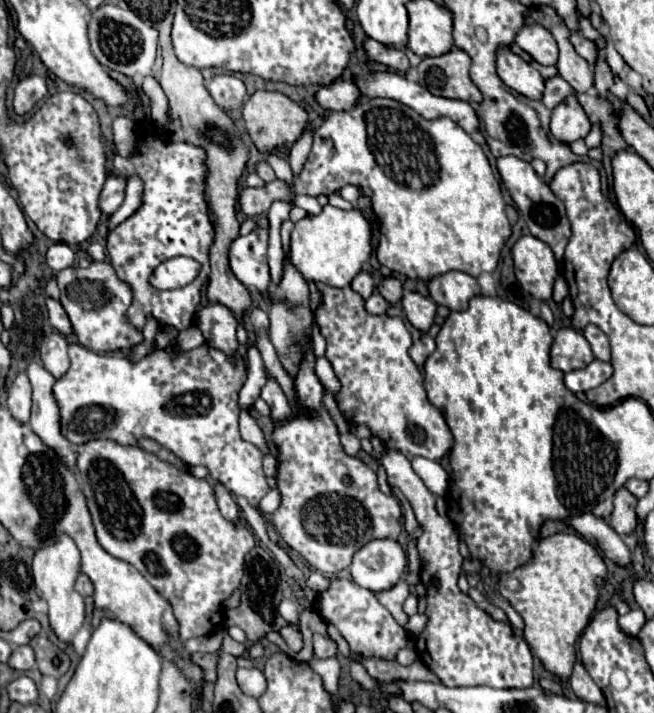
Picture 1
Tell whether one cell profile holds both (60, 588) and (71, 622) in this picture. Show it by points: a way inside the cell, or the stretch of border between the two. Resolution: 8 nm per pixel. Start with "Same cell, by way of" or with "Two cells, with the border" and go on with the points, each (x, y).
Same cell, by way of (72, 621)

